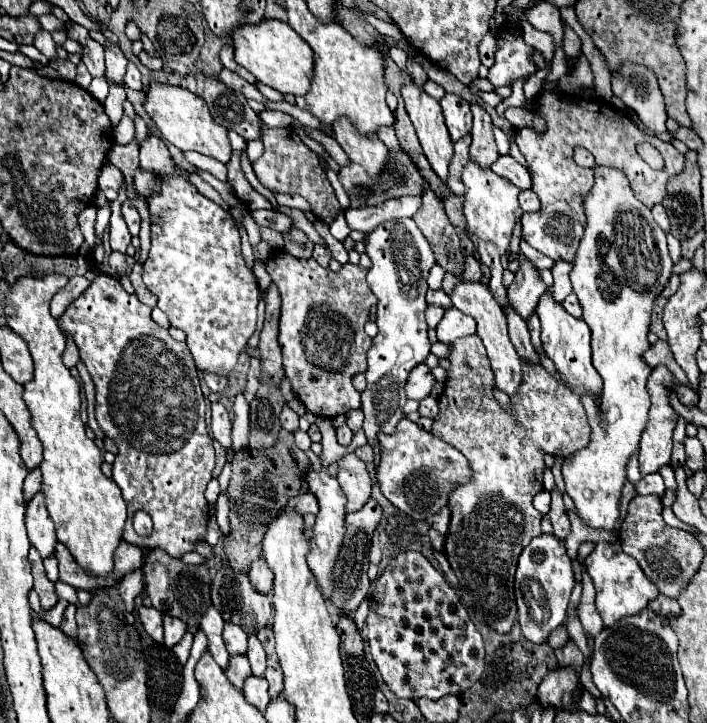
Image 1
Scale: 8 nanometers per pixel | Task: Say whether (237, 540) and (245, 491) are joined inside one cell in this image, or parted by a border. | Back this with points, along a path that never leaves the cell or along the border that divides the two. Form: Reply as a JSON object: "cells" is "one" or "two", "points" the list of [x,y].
{"cells":"one","points":[[246,516]]}

